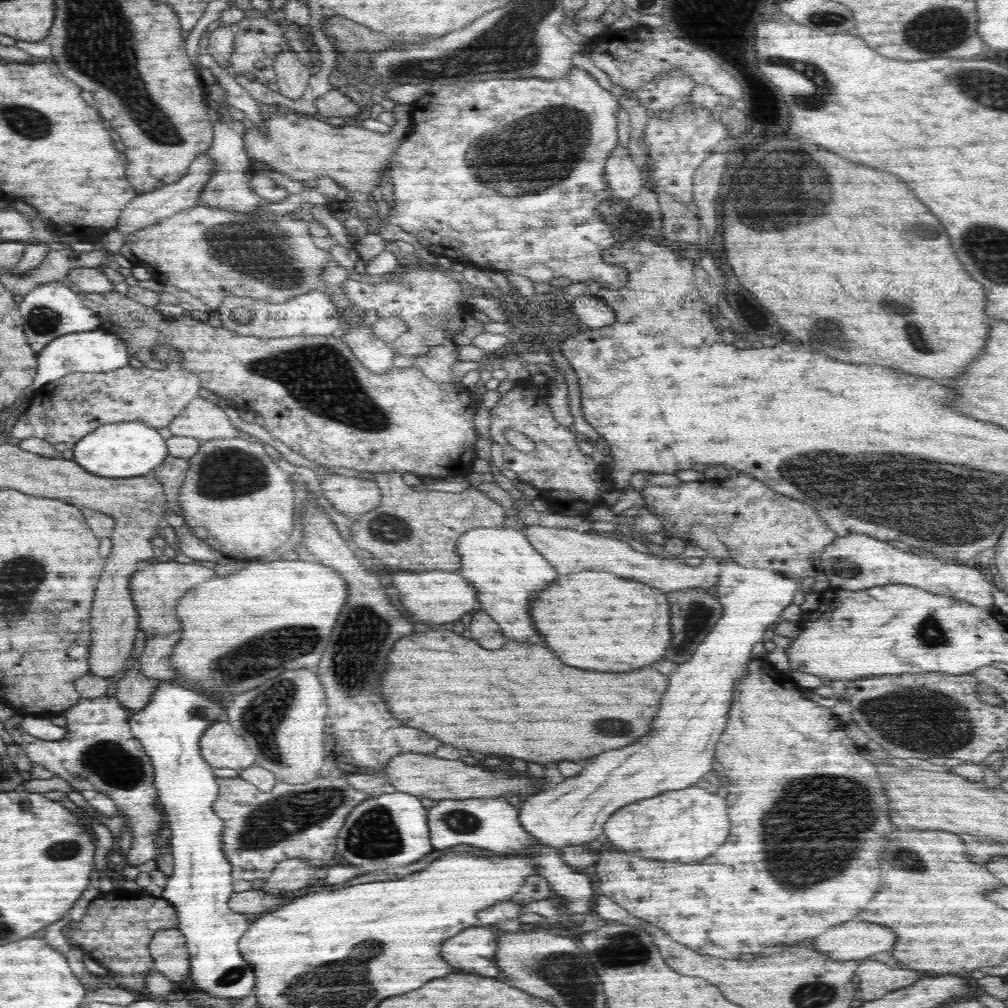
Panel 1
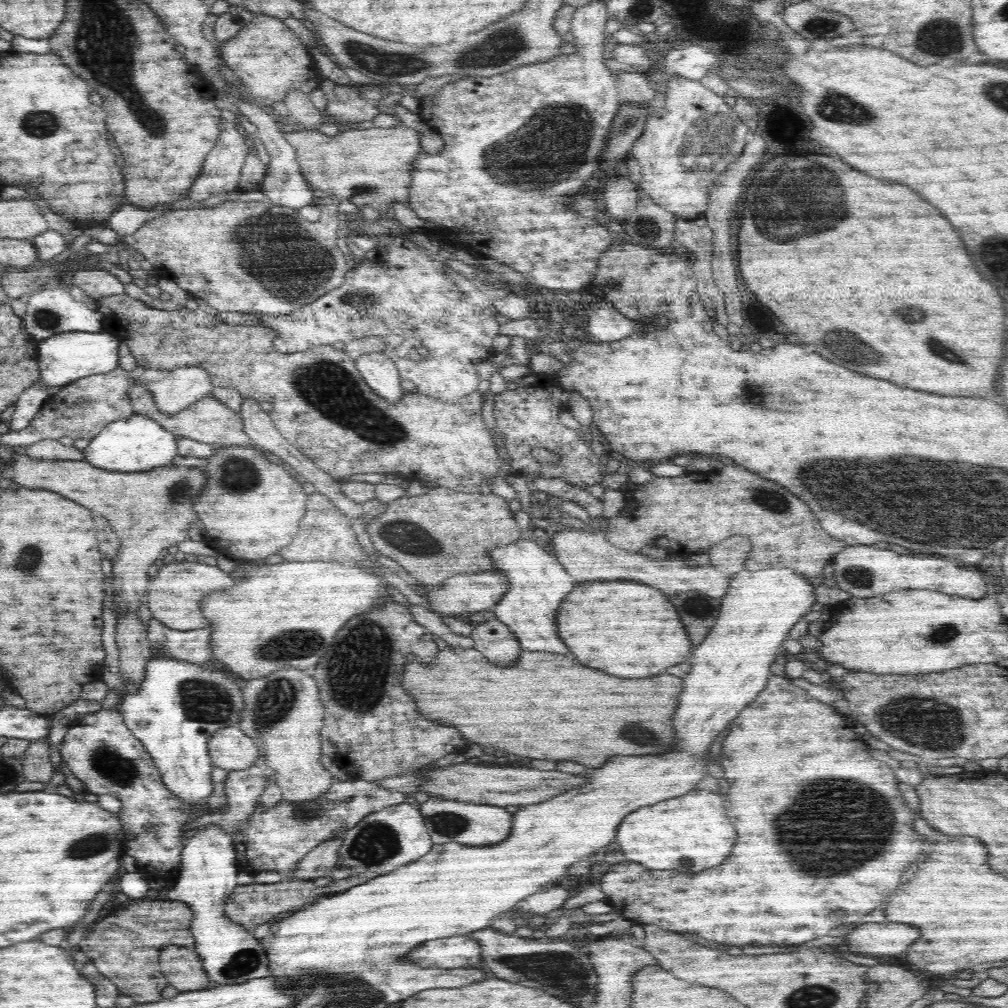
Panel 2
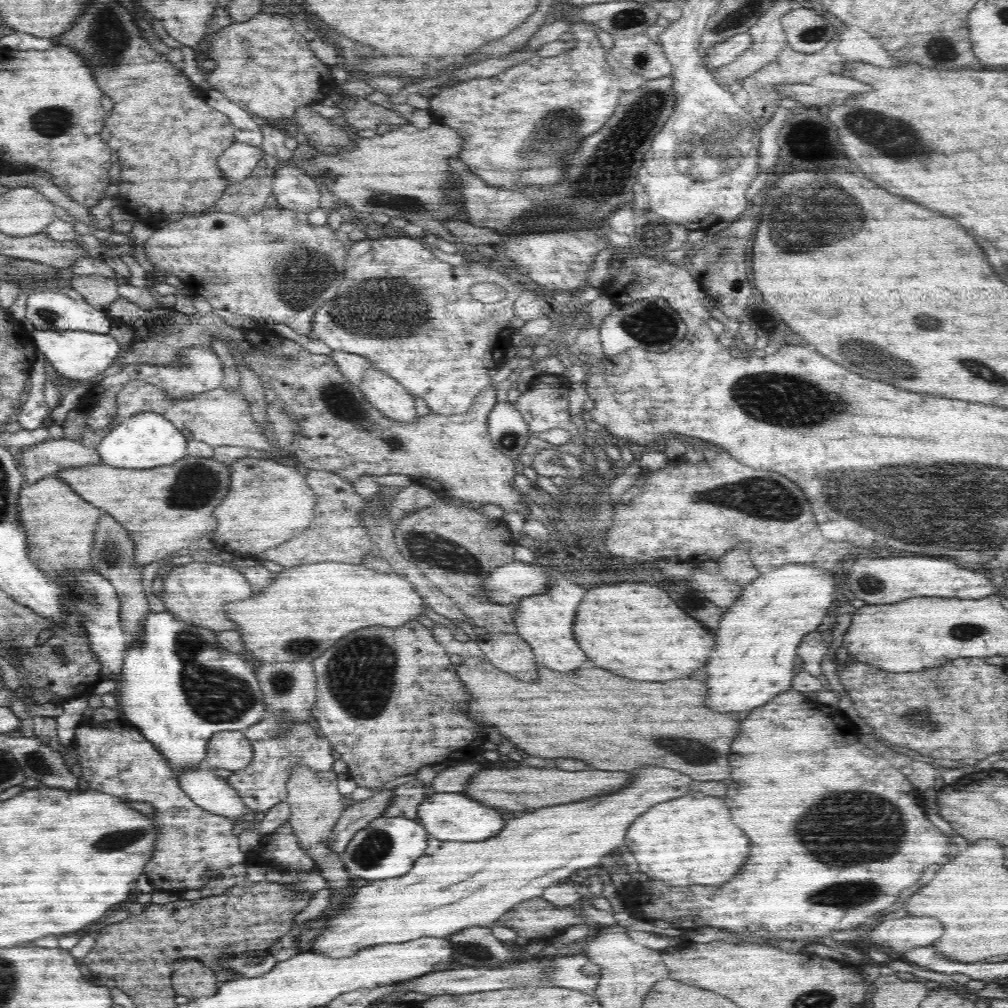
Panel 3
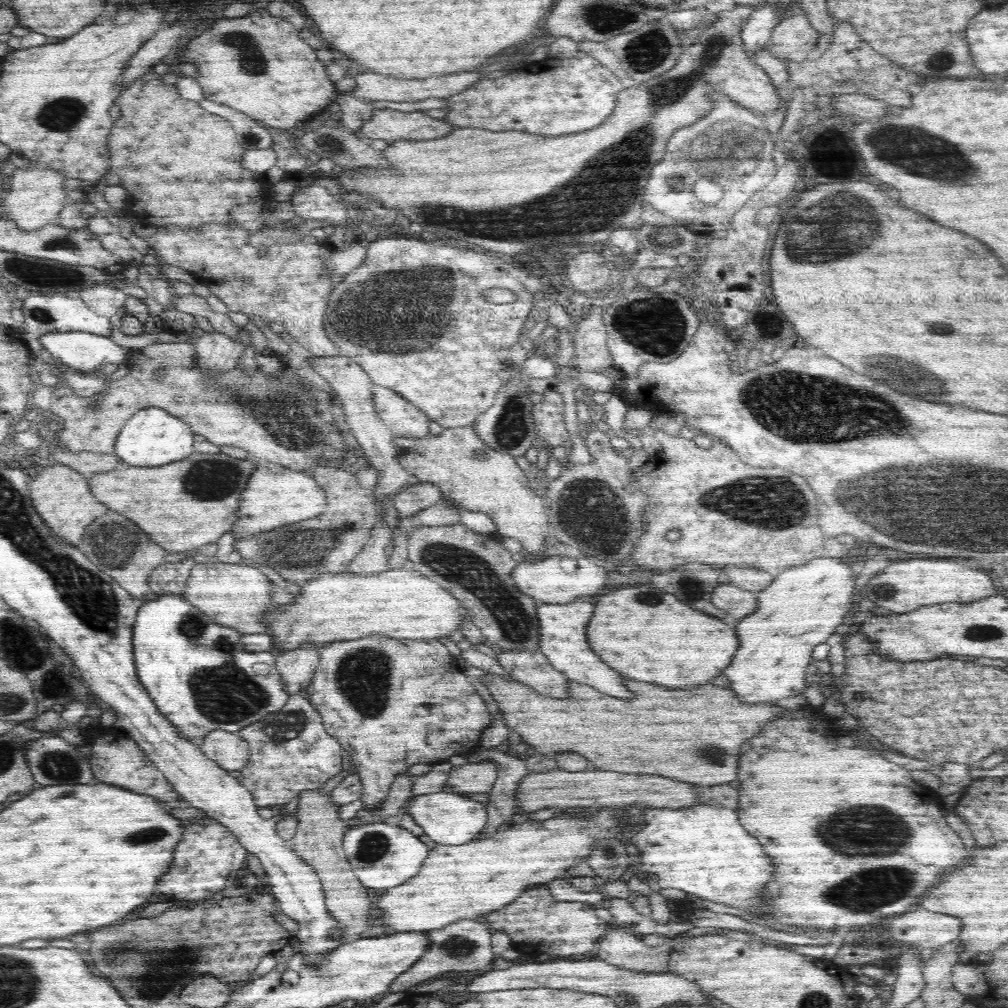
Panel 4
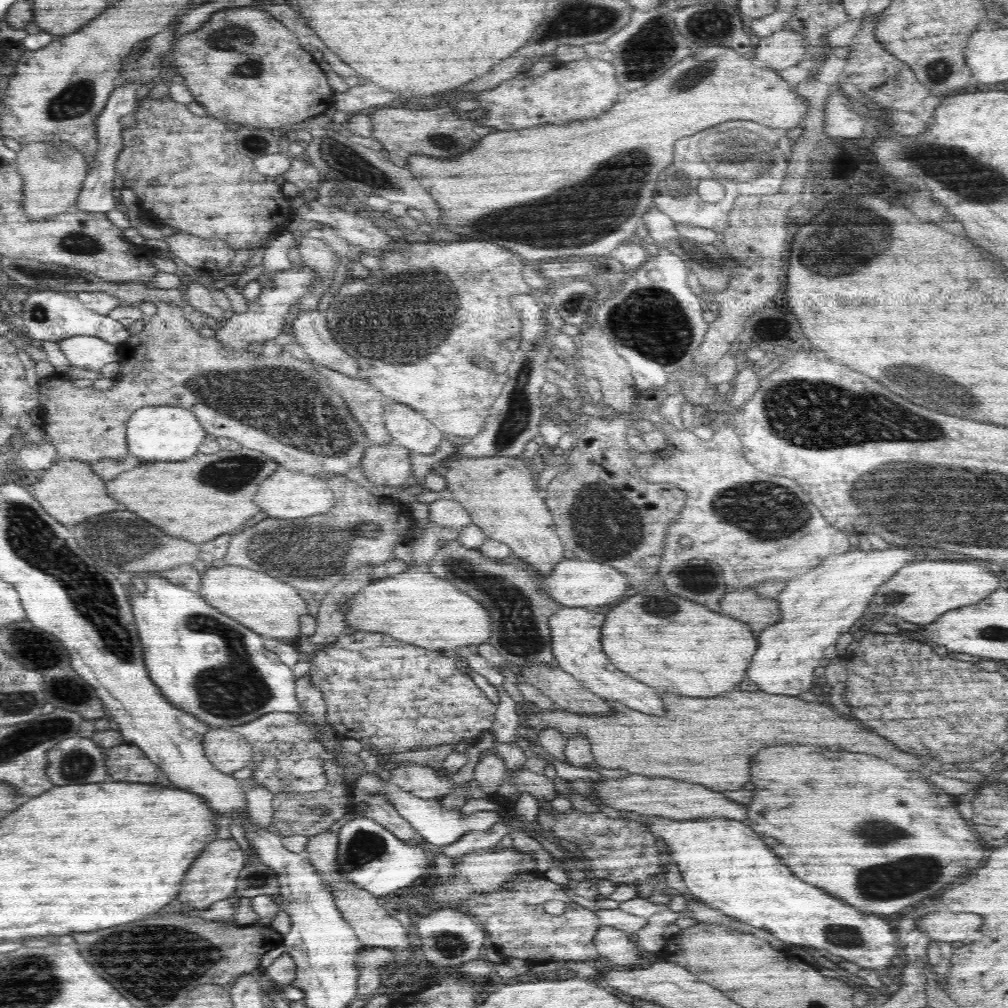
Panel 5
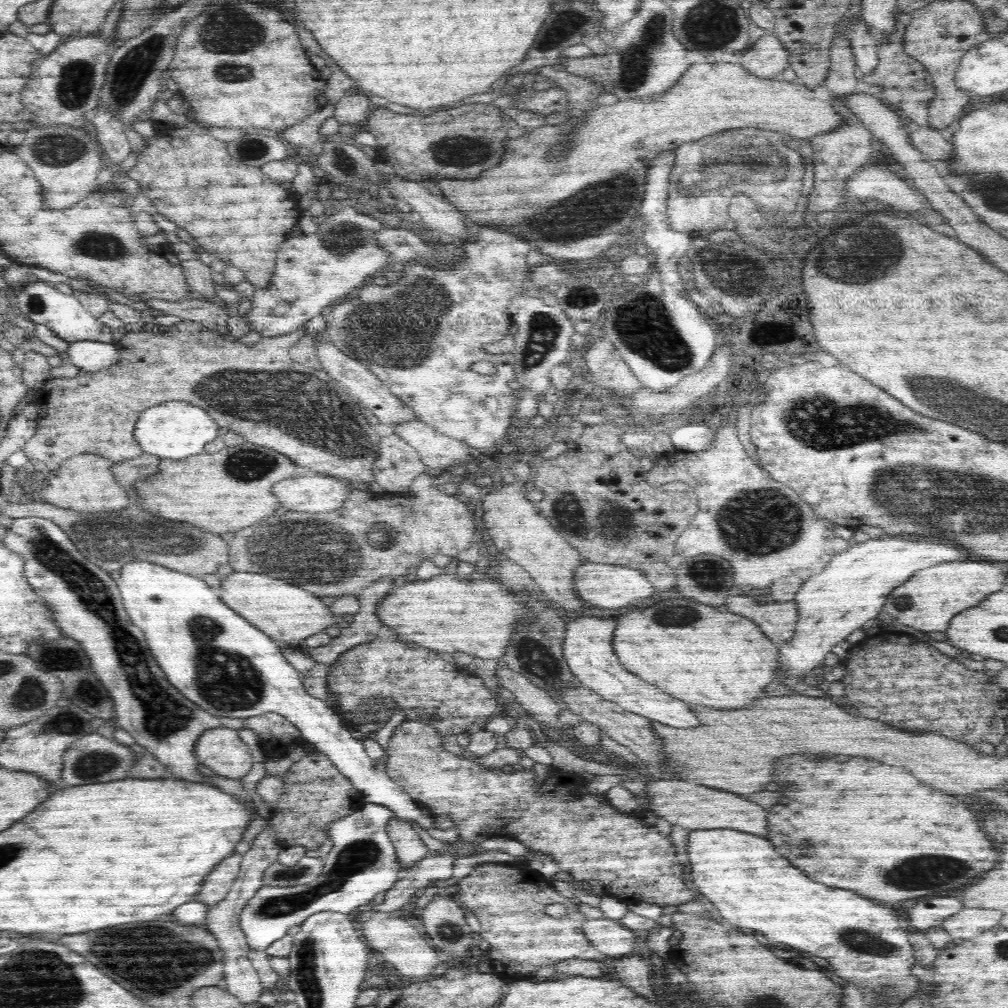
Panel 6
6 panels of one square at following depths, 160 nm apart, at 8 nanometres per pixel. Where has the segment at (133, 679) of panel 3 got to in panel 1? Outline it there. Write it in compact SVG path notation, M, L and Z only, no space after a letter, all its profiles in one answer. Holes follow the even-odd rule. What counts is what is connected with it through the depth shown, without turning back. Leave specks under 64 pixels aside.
M179 679L160 681L150 700L142 710L130 713L128 721L133 735L142 743L144 751L152 760L158 802L165 814L165 826L171 830L174 868L164 889L157 893L176 909L177 927L186 937L190 977L198 991L220 999L243 999L252 995L256 986L254 970L244 960L238 948L238 940L244 936L251 923L243 914L234 912L229 907L229 896L234 893L232 884L235 880L232 879L232 865L228 863L228 857L222 849L224 824L212 807L218 798L219 787L213 768L204 761L200 751L200 739L204 730L216 722L227 722L228 713L222 701L212 699L208 693L196 692L190 685L180 683Z

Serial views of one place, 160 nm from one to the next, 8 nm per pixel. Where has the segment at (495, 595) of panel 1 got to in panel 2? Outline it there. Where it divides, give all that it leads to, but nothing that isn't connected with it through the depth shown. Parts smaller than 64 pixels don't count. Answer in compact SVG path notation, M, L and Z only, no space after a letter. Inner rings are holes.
M521 537L512 544L492 549L489 556L494 559L493 570L506 574L510 583L504 598L494 606L496 618L510 627L519 640L521 650L568 654L566 644L560 642L560 636L556 632L556 612L564 598L576 586L576 582L572 582L572 576L554 555L550 556L540 545L528 538Z

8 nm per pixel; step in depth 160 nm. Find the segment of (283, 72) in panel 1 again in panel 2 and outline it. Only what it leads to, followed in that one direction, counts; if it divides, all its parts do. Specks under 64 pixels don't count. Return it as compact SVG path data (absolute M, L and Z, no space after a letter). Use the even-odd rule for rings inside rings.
M288 90L288 96L284 100L290 121L308 130L318 130L322 126L324 112L314 107L308 94L299 90Z

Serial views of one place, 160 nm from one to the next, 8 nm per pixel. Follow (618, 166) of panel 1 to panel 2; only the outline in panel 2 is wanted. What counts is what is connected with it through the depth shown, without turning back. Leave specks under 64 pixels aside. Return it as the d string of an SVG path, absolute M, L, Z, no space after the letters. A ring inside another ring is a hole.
M624 171L618 174L624 174L624 176L614 178L614 180L606 186L606 190L604 190L604 198L606 198L606 208L608 208L610 216L612 216L614 220L624 222L624 220L628 220L628 216L636 210L636 204L638 204L638 199L642 196L642 194L638 185L632 183L632 181L626 177L626 173Z

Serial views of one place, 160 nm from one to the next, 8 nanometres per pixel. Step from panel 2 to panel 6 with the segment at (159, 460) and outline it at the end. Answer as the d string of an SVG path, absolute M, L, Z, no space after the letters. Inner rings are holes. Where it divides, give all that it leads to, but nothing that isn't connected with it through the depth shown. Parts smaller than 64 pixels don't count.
M168 401L144 410L136 420L133 435L145 453L161 459L180 460L202 453L202 448L218 438L222 431L202 408L184 401Z

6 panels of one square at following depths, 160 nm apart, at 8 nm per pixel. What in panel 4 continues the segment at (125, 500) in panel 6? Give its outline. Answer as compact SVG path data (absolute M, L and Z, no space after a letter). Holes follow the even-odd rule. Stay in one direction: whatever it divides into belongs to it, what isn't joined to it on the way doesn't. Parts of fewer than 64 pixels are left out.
M64 463L49 464L47 467L38 469L38 475L33 480L29 480L28 490L32 504L50 531L62 538L68 544L78 546L82 542L86 526L94 518L102 516L108 512L104 504L100 504L90 491L88 478L72 470L72 467Z

